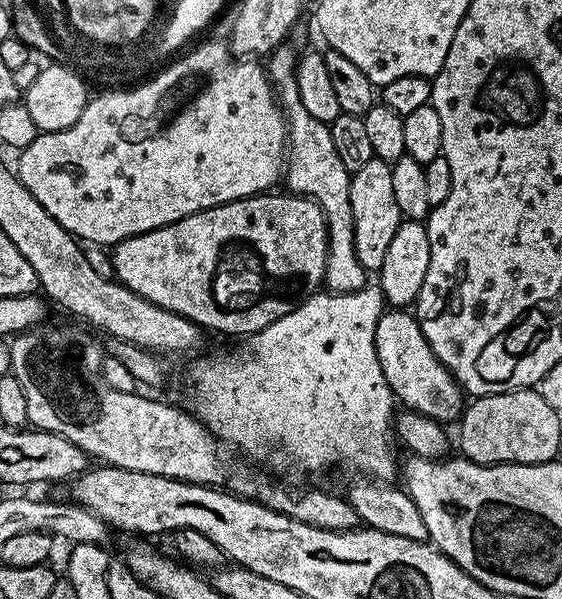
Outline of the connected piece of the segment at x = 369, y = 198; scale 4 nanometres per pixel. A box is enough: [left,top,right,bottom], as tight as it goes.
[349,157,404,271]

